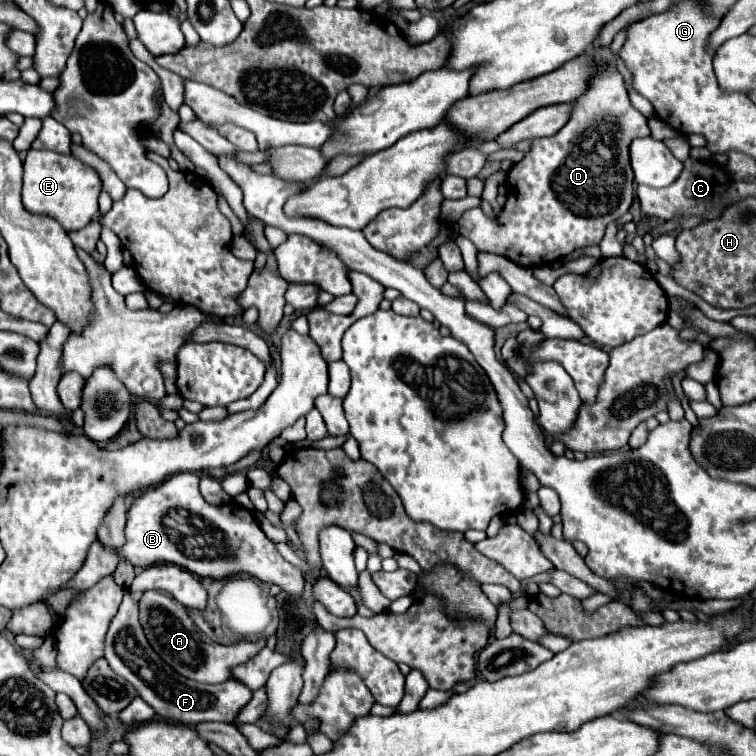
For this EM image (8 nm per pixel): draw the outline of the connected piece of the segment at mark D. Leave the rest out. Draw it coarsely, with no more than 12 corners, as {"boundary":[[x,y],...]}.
{"boundary":[[621,74],[509,170],[507,202],[459,218],[525,268],[599,244],[633,202],[649,134]]}

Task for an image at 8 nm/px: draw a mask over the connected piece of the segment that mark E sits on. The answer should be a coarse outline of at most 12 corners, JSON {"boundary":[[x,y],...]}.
{"boundary":[[29,150],[23,206],[67,232],[99,212],[99,174]]}

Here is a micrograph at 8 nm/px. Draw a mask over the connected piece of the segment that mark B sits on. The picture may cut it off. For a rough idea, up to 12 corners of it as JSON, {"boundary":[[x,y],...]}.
{"boundary":[[199,474],[141,492],[123,556],[201,578],[245,572],[303,592],[303,574]]}

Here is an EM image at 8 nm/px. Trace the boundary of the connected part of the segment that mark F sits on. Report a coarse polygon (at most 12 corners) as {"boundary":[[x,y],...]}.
{"boundary":[[127,592],[105,660],[167,722],[233,722],[251,690],[173,672]]}

